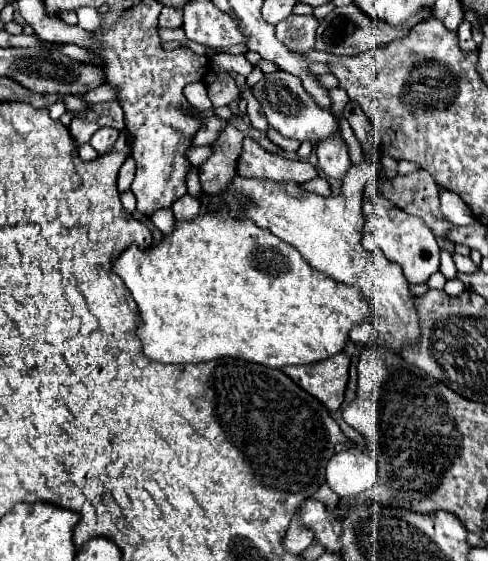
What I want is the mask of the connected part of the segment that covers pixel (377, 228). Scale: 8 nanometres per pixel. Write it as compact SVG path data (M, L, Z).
M373 196L373 212L365 218L365 248L379 248L387 260L399 264L409 284L423 284L431 274L439 270L439 246L435 234L421 222L421 218L413 214L405 214L405 210L397 210L393 202L387 202L385 196Z

